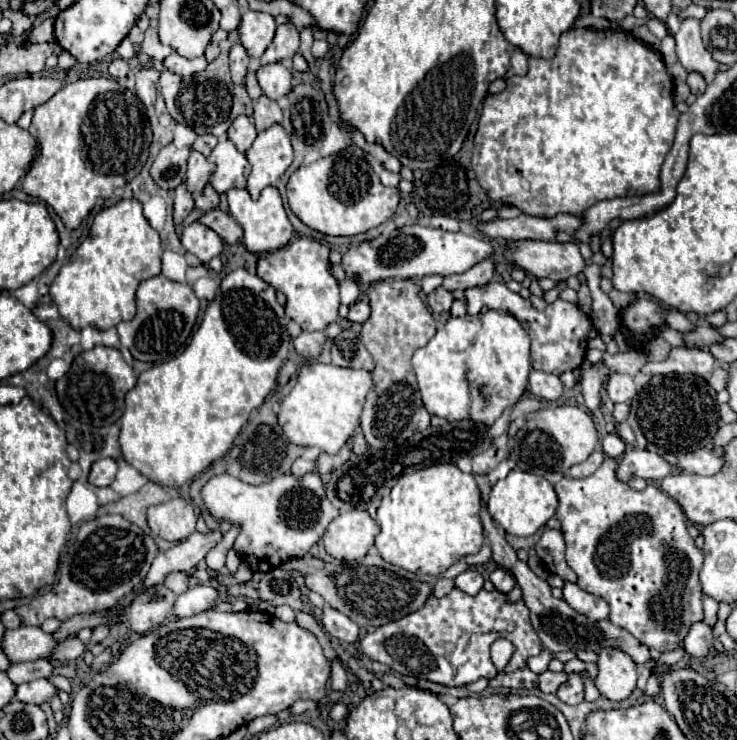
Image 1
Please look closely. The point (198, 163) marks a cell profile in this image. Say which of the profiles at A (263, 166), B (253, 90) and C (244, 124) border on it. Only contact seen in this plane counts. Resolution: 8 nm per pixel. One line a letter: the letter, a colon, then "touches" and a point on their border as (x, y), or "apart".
A: apart
B: apart
C: apart

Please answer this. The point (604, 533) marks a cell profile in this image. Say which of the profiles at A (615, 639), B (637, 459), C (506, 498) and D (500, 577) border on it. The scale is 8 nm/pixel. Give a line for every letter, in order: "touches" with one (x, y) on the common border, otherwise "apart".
A: touches (633, 635)
B: touches (616, 473)
C: touches (557, 500)
D: apart

